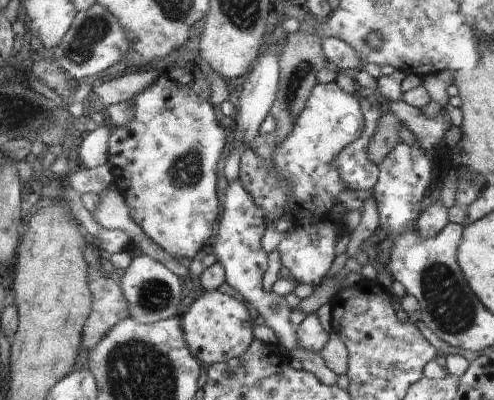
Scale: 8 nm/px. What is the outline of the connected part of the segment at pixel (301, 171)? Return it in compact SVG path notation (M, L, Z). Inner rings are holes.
M336 81L318 84L294 133L277 147L271 160L263 159L251 148L244 149L241 179L253 193L257 204L267 211L270 223L275 224L287 209L293 213L294 225L278 249L283 265L303 284L317 287L324 283L335 257L337 231L343 229L341 217L349 209L361 211L370 194L349 190L336 165L337 155L361 136L361 109L359 101L343 91ZM283 177L287 178L289 187L281 181ZM329 221L335 225L329 225Z

